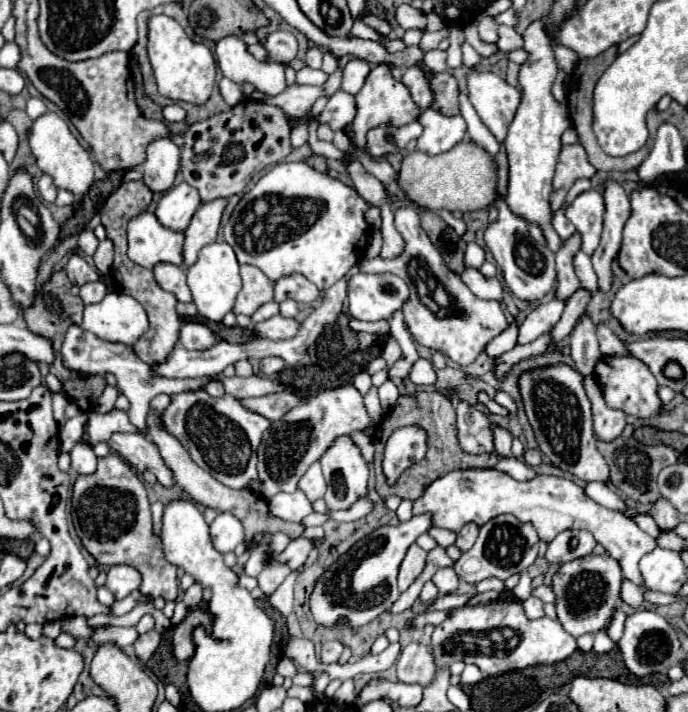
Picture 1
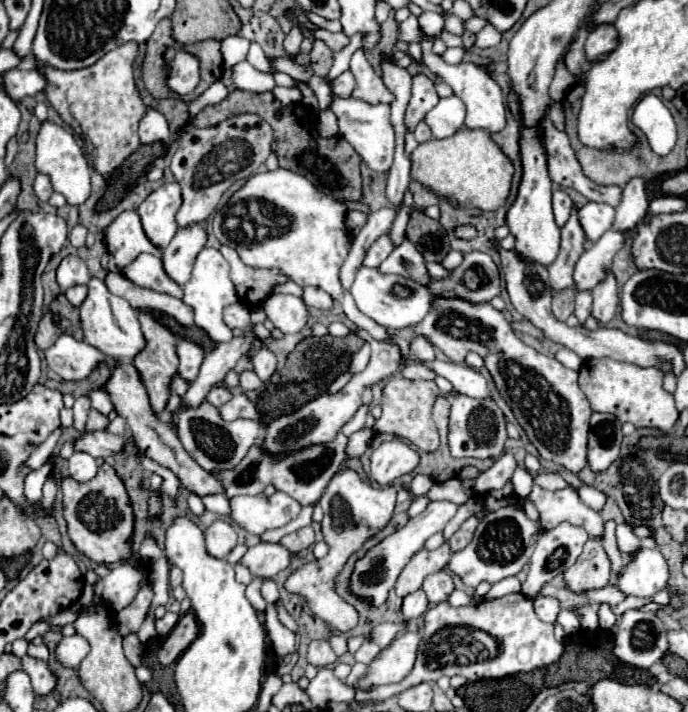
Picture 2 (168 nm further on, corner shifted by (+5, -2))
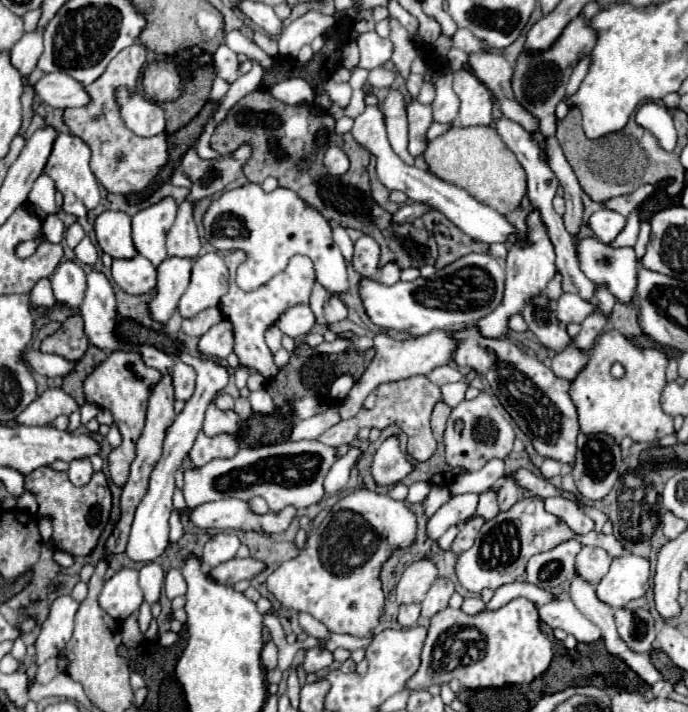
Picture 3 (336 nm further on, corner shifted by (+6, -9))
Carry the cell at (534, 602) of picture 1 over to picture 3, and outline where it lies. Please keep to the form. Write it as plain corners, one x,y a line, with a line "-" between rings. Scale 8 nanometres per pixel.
559,599
557,602
543,604
539,616
551,628
561,628
567,634
575,636
577,642
595,642
601,638
601,630
591,624
579,610
575,614
575,605
570,599

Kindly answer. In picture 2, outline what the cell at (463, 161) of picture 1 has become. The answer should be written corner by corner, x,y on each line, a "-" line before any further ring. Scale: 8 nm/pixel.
460,129
454,137
420,143
412,151
410,163
412,179
430,189
434,195
452,199
462,207
476,207
482,211
494,211
504,205
514,173
508,157
498,149
488,133
482,133
482,129

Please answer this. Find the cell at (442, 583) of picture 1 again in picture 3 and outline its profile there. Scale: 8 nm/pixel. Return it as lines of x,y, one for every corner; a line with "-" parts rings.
437,578
437,582
431,586
425,600
421,602
421,616
433,618
437,612
445,610
453,592
455,592
455,588
449,578

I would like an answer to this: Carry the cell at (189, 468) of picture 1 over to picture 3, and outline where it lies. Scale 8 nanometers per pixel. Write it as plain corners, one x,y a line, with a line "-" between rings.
113,350
105,362
101,362
93,372
87,376
83,384
85,400
93,402
113,414
115,426
119,426
123,444
115,448
109,454
109,474
113,484
123,486
129,474
129,466
133,462
133,452
135,452
135,442
141,436
143,426
147,416
147,400
151,394
151,388
163,378
161,372
155,368
149,368
139,352
127,352
127,350

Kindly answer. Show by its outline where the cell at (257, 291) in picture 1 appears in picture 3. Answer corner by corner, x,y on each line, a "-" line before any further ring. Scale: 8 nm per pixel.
221,320
219,324
211,326
209,332
205,332
199,338
197,350
205,354
205,358
211,360
225,360
233,350
233,330
227,320

